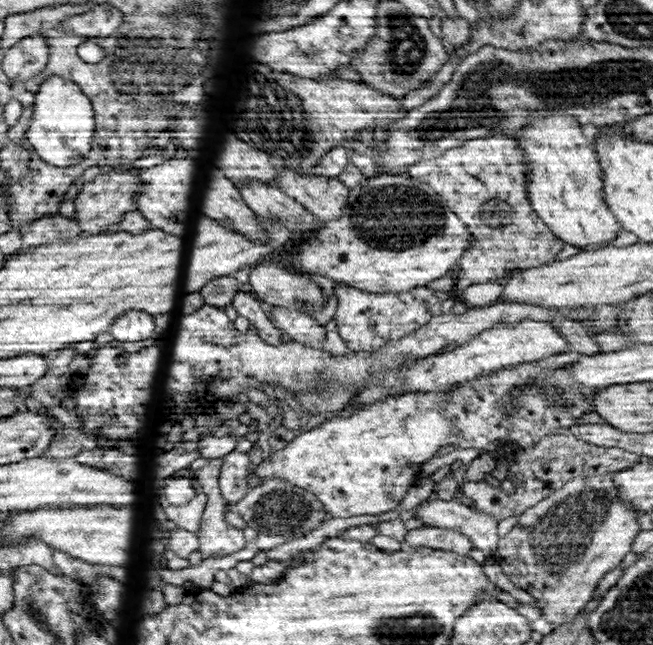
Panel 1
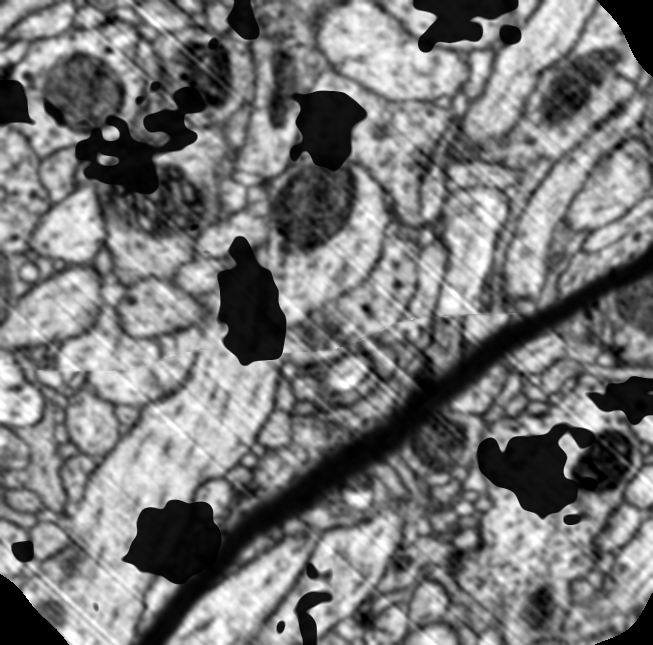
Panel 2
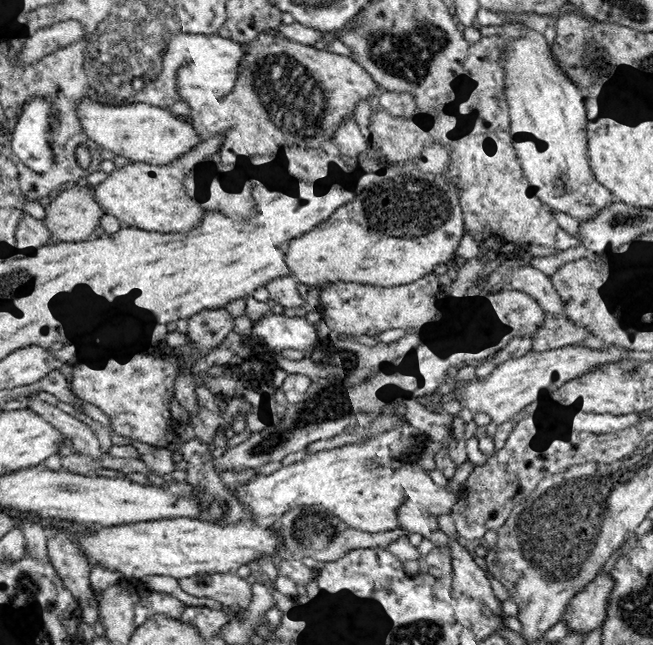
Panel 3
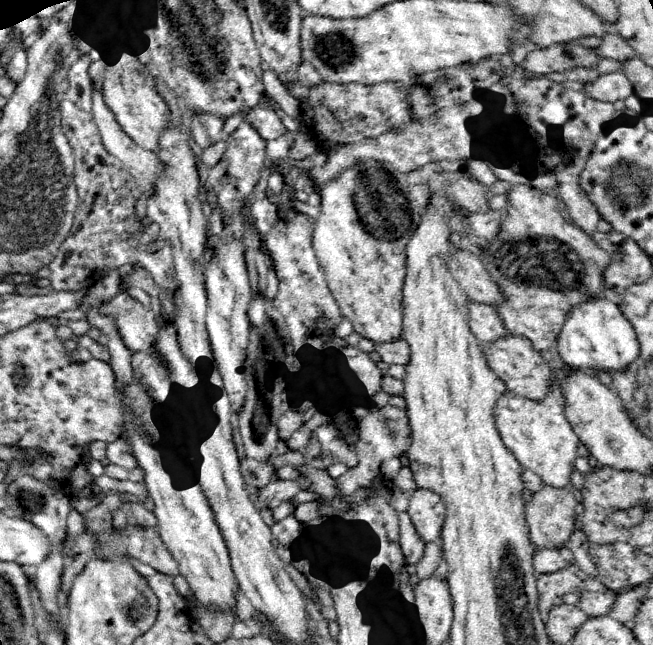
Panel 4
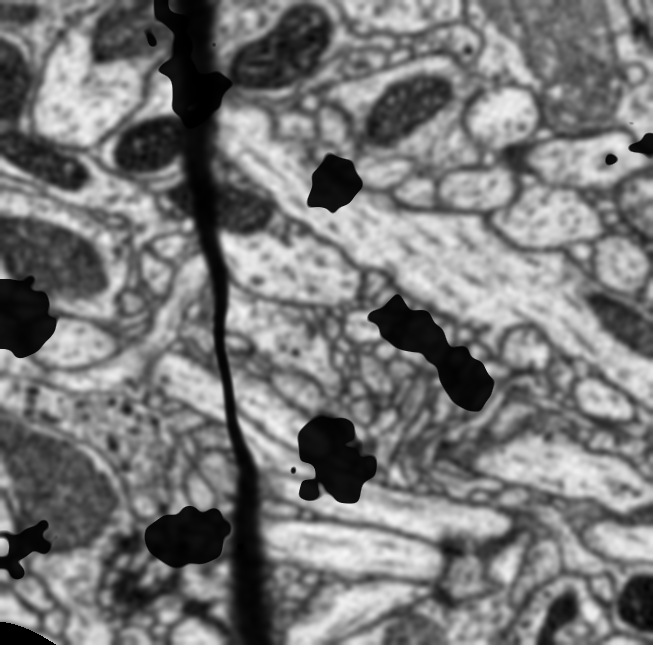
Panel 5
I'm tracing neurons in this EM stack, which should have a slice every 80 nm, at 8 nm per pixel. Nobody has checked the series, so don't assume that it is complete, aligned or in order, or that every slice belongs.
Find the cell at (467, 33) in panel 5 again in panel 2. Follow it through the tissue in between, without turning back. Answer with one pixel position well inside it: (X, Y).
(56, 173)

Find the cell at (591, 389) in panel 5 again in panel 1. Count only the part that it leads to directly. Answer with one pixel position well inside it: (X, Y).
(19, 374)

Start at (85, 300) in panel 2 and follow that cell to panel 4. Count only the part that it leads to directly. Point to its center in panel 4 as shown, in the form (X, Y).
(597, 415)

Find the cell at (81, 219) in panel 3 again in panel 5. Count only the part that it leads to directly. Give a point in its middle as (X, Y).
(624, 266)

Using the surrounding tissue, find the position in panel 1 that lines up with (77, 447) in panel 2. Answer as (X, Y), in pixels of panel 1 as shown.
(66, 209)

